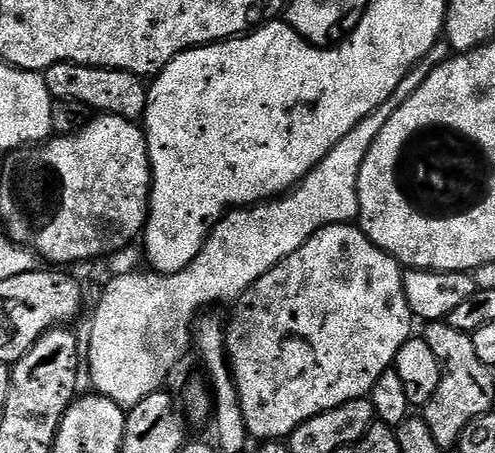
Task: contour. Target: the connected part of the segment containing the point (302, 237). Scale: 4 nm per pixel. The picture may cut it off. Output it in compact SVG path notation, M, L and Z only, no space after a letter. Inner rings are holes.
M446 40L438 41L429 51L429 55L425 55L425 59L421 59L414 65L409 75L405 75L405 79L401 79L397 91L393 91L393 95L389 95L389 99L385 99L385 103L381 103L377 111L361 119L361 123L357 123L357 127L353 127L353 131L349 131L349 135L345 135L345 139L341 139L341 143L337 143L337 147L333 147L333 151L329 151L329 155L325 155L325 159L321 159L321 163L317 163L314 171L307 174L296 188L286 195L280 195L258 205L230 210L215 224L214 231L207 236L203 250L199 252L197 259L193 259L193 263L189 263L189 267L185 267L185 271L123 273L120 277L113 278L104 287L103 294L95 305L95 314L89 318L91 327L89 372L92 376L92 390L98 396L113 399L113 403L117 403L117 407L125 411L137 407L141 399L149 399L149 395L160 392L166 386L163 384L166 383L171 368L186 355L187 348L189 350L192 348L193 326L200 314L207 311L202 311L202 309L207 309L210 305L223 305L226 301L228 303L238 301L240 295L249 291L249 287L253 287L257 279L261 279L261 275L273 271L277 263L289 259L293 251L305 247L307 240L317 231L330 225L345 225L354 222L359 216L357 183L361 175L361 163L365 163L365 155L369 147L373 147L373 139L381 135L381 127L389 123L393 111L397 111L397 107L401 107L401 103L405 103L405 99L409 99L409 95L413 95L417 87L425 83L427 76L441 62L448 60L452 53L453 50Z

